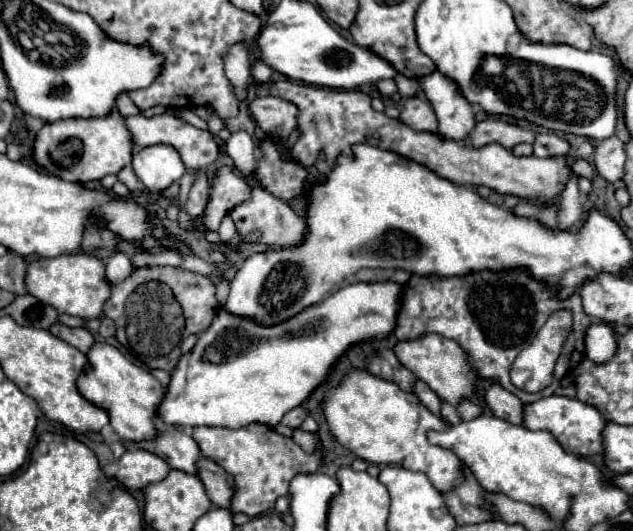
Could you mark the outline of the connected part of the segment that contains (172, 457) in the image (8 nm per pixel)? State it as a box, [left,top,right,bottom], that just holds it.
[131,432,203,474]

